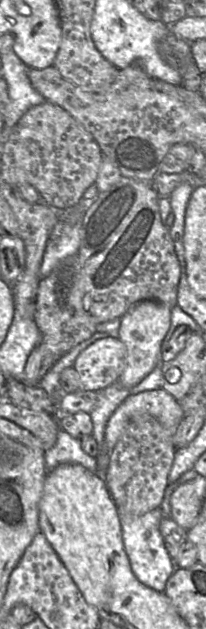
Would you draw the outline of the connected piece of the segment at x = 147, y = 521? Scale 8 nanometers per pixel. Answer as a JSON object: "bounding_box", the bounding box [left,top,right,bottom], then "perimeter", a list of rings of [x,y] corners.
{"bounding_box":[120,508,177,592],"perimeter":[[[161,508],[142,515],[120,512],[122,538],[132,572],[142,584],[158,592],[165,591],[168,579],[177,568],[160,532],[159,525],[162,518]]]}

